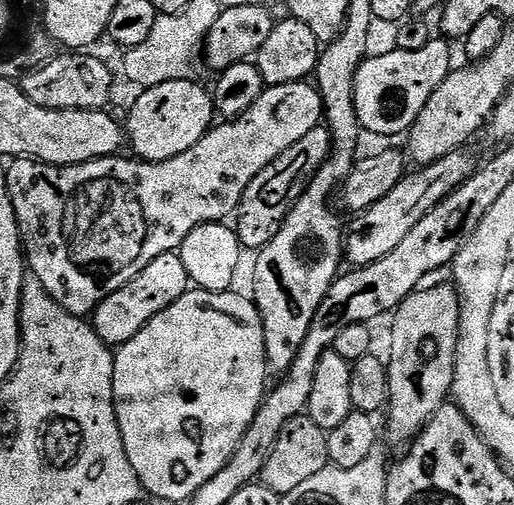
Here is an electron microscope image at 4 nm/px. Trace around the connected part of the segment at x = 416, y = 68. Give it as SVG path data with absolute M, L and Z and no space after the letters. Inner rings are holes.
M434 38L422 50L402 50L393 47L392 52L384 52L381 56L369 55L363 63L355 78L354 104L358 110L360 127L365 133L373 132L376 136L400 136L411 132L418 114L422 114L422 106L430 102L430 94L442 86L442 82L453 71L452 52L449 41L444 38Z

